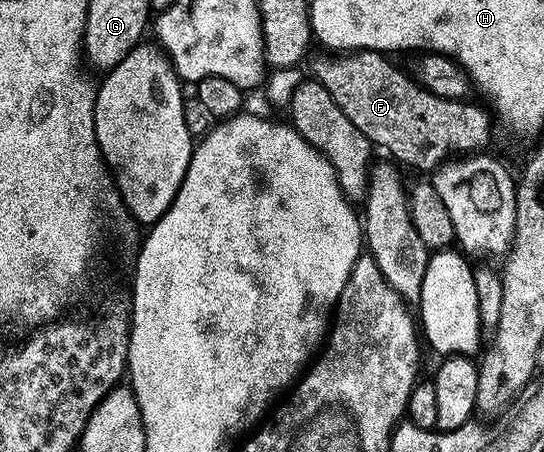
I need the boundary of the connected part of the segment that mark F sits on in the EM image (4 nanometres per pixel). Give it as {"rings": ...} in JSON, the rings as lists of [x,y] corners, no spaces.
{"rings":[[[357,50],[320,55],[324,56],[311,57],[311,75],[330,92],[342,113],[369,142],[379,151],[389,152],[397,165],[428,174],[453,154],[476,154],[487,149],[489,113],[483,107],[430,94],[409,75],[399,72],[383,52]]]}

